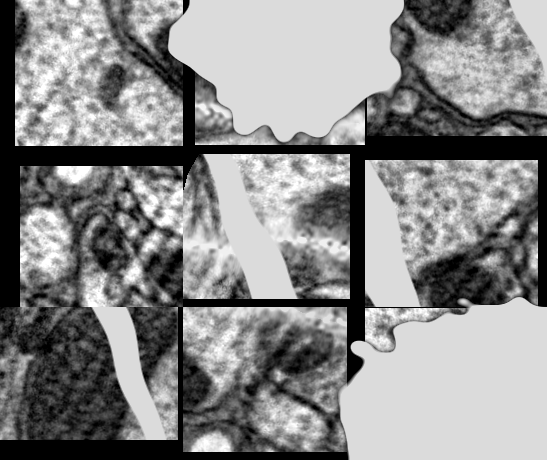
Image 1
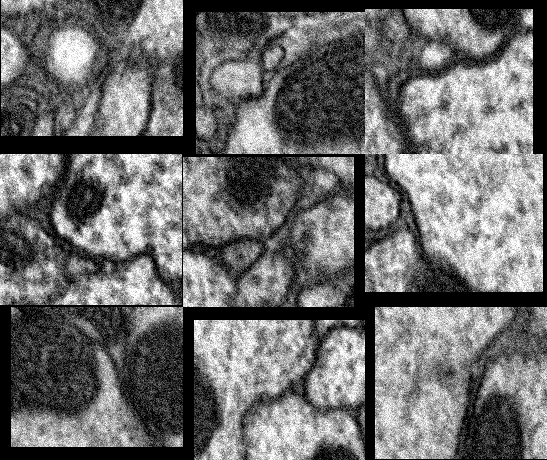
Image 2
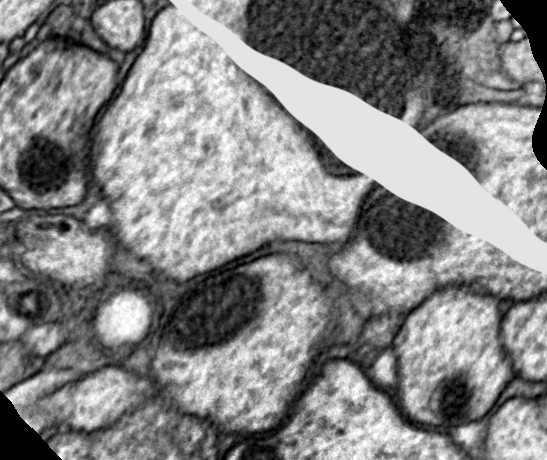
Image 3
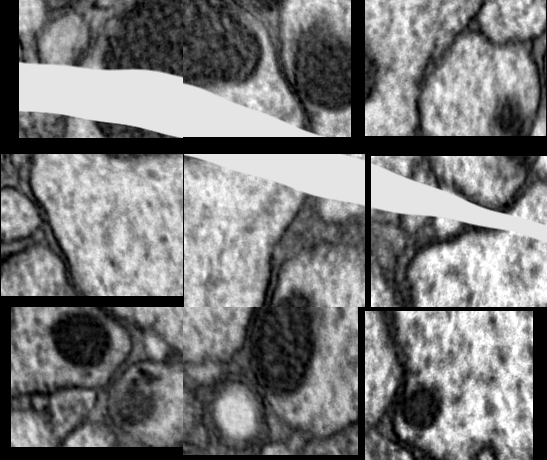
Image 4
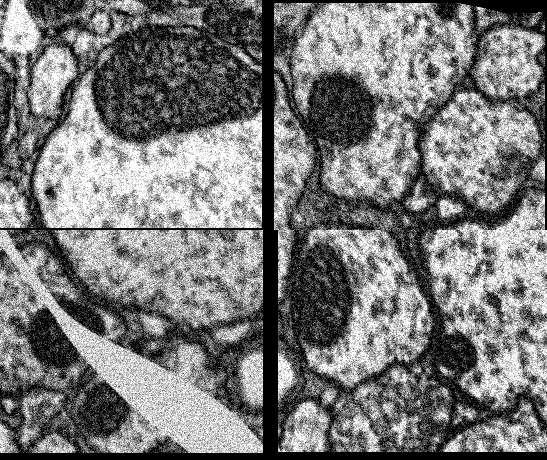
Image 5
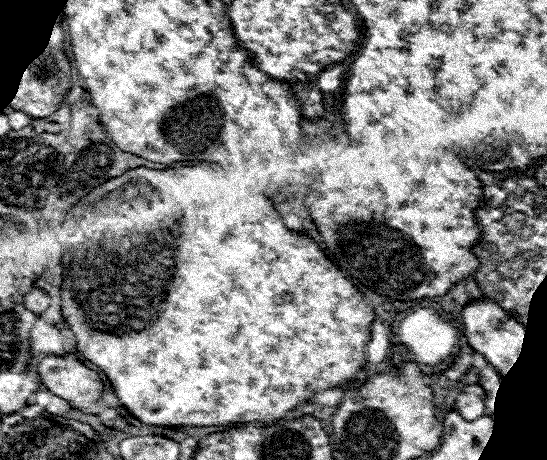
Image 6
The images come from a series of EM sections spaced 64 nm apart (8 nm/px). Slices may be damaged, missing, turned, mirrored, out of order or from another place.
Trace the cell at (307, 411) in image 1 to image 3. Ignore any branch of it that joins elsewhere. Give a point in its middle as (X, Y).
(102, 399)

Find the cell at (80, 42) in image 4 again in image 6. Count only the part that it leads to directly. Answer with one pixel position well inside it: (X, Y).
(68, 378)

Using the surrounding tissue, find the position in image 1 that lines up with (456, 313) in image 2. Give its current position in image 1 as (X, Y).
(72, 38)

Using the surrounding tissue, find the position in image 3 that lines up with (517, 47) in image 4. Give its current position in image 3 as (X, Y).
(502, 367)

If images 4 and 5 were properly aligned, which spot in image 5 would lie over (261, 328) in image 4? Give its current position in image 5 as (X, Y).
(302, 278)

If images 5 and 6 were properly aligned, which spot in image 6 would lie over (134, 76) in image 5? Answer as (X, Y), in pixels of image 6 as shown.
(96, 293)

